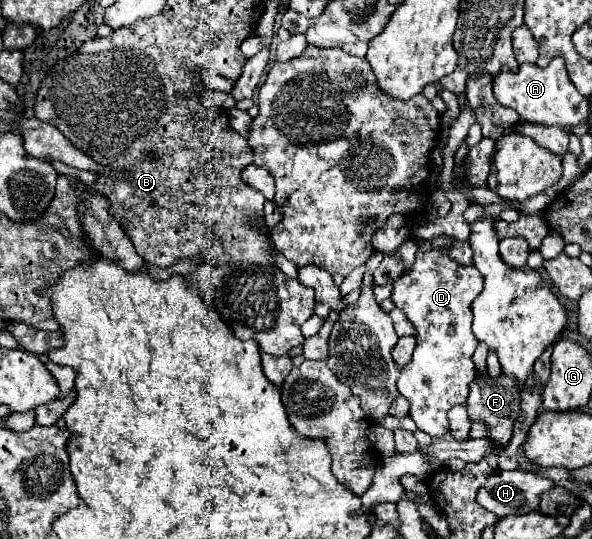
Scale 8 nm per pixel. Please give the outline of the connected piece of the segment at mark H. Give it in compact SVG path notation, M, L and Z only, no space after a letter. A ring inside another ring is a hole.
M495 470L493 476L477 492L477 502L497 514L499 518L509 514L533 512L539 508L539 496L553 488L553 480L537 476L525 470L501 472Z

